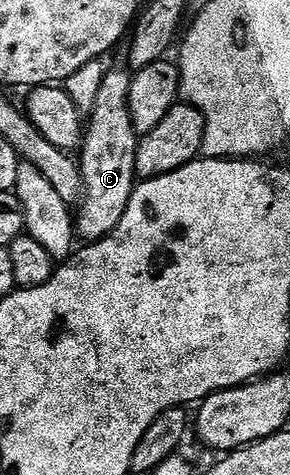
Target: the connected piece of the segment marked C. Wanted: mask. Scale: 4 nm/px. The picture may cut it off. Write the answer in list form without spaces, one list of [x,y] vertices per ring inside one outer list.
[[[107,68],[94,108],[89,110],[84,125],[80,146],[82,199],[76,209],[76,233],[86,243],[96,242],[116,228],[120,219],[124,219],[124,211],[128,211],[128,199],[132,199],[134,194],[138,177],[136,151],[140,138],[132,127],[130,114],[131,76],[129,68]]]

